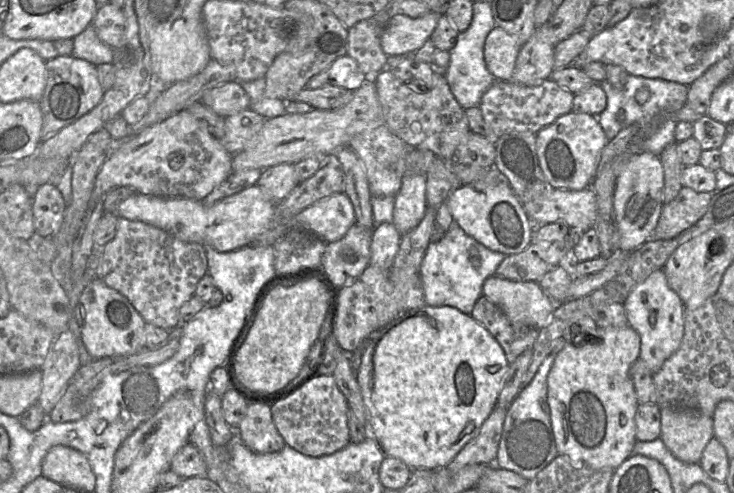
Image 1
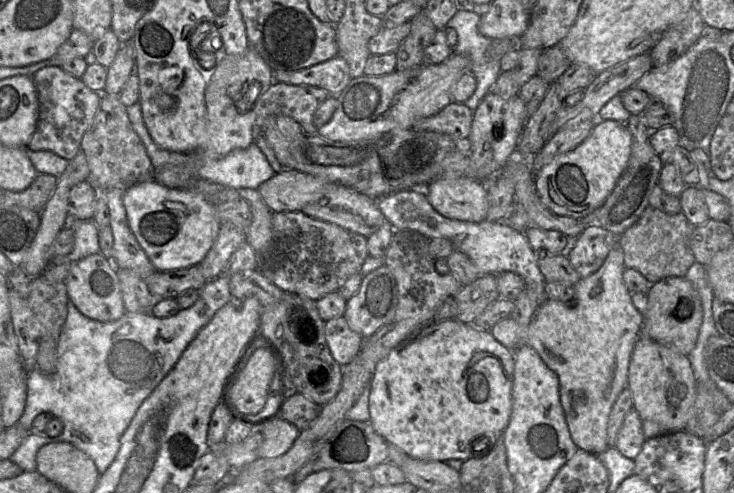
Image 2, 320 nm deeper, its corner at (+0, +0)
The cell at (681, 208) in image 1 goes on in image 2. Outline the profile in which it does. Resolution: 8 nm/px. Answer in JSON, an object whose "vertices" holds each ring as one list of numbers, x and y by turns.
{"vertices":[[648,206,640,219,617,239,624,253,625,267,638,270,650,284,670,276,685,276,695,263,690,247,694,227,683,212,669,214]]}

